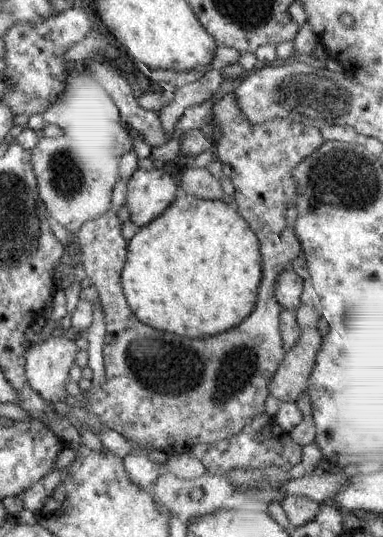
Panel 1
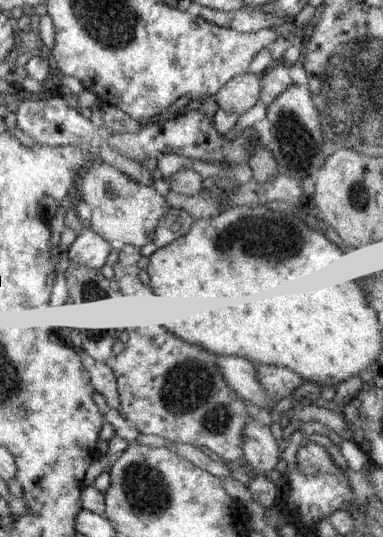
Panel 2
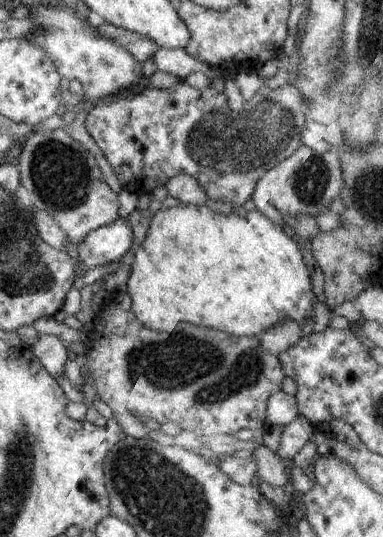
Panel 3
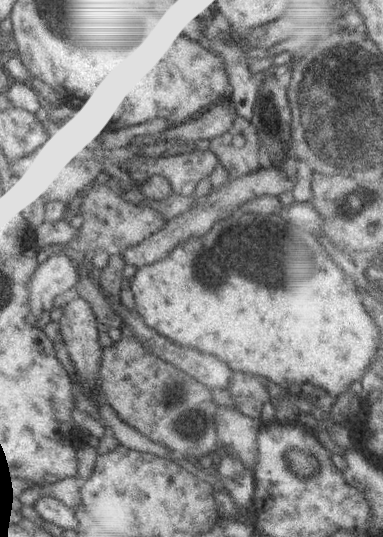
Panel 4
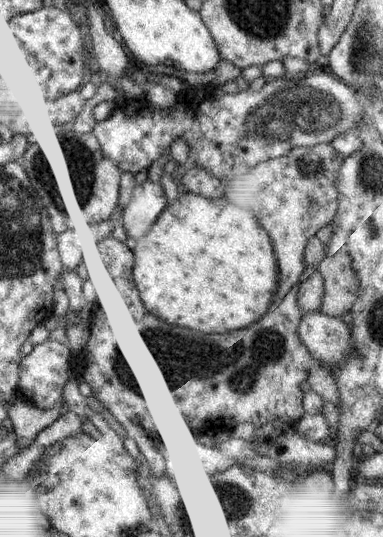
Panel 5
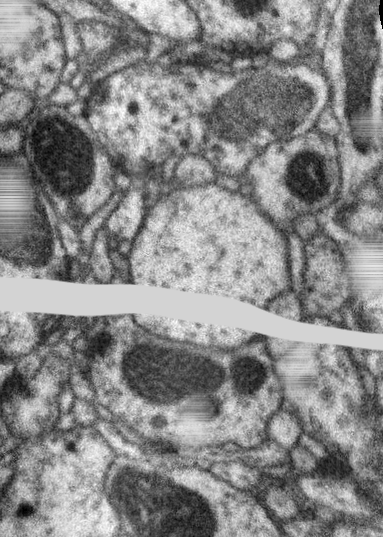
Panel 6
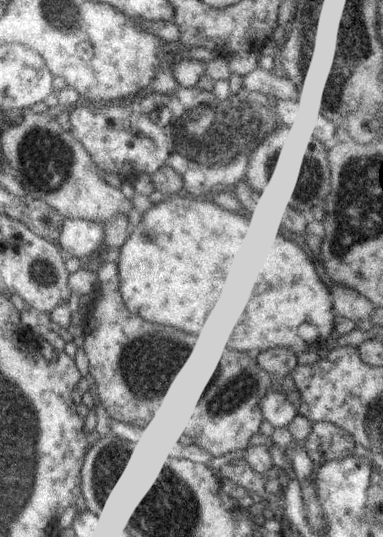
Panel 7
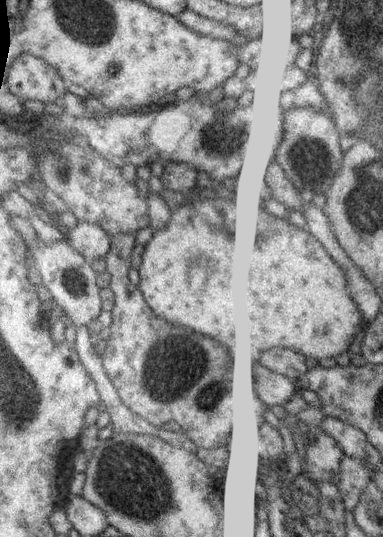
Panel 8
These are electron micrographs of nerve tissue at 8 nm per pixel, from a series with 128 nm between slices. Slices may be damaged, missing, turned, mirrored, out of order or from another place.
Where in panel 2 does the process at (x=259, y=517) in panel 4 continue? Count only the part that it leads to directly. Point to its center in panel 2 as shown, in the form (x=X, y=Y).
(x=310, y=501)

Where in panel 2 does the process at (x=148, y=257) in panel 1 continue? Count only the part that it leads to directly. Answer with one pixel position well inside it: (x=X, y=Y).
(x=305, y=314)

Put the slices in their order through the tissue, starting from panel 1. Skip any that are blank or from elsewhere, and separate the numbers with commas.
1, 5, 6, 3, 7, 8, 2, 4

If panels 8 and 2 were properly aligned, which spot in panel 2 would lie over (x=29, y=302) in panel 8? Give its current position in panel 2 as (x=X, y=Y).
(x=40, y=302)

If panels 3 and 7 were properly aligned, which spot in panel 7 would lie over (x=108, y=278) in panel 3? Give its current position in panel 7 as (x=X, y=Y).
(x=97, y=266)

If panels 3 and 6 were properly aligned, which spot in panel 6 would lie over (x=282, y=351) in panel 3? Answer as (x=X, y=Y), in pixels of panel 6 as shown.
(x=278, y=367)

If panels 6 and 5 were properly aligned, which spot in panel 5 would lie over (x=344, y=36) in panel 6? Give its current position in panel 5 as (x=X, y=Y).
(x=354, y=48)

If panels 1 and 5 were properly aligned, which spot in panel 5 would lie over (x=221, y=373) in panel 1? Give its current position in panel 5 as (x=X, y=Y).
(x=246, y=353)

